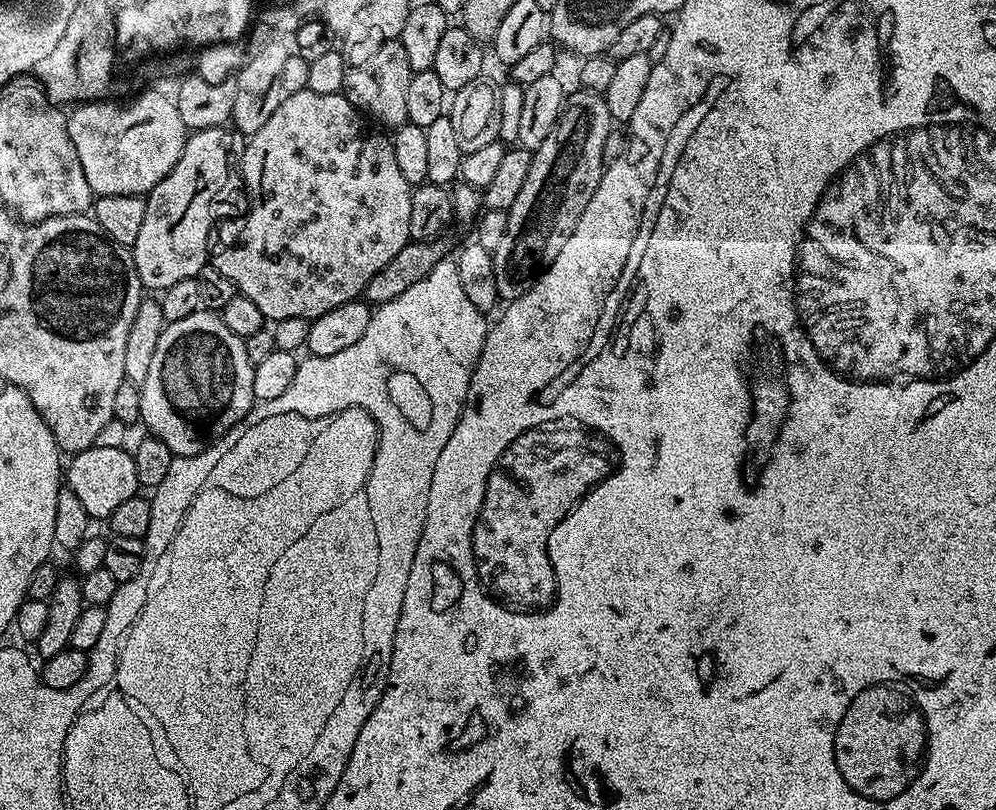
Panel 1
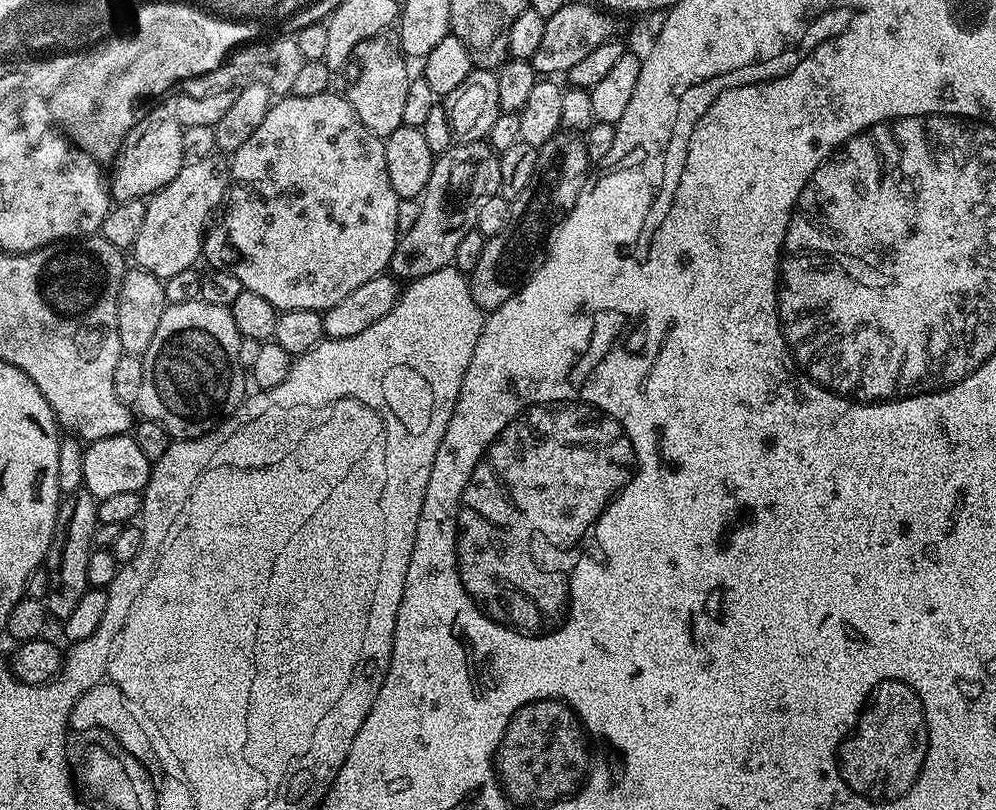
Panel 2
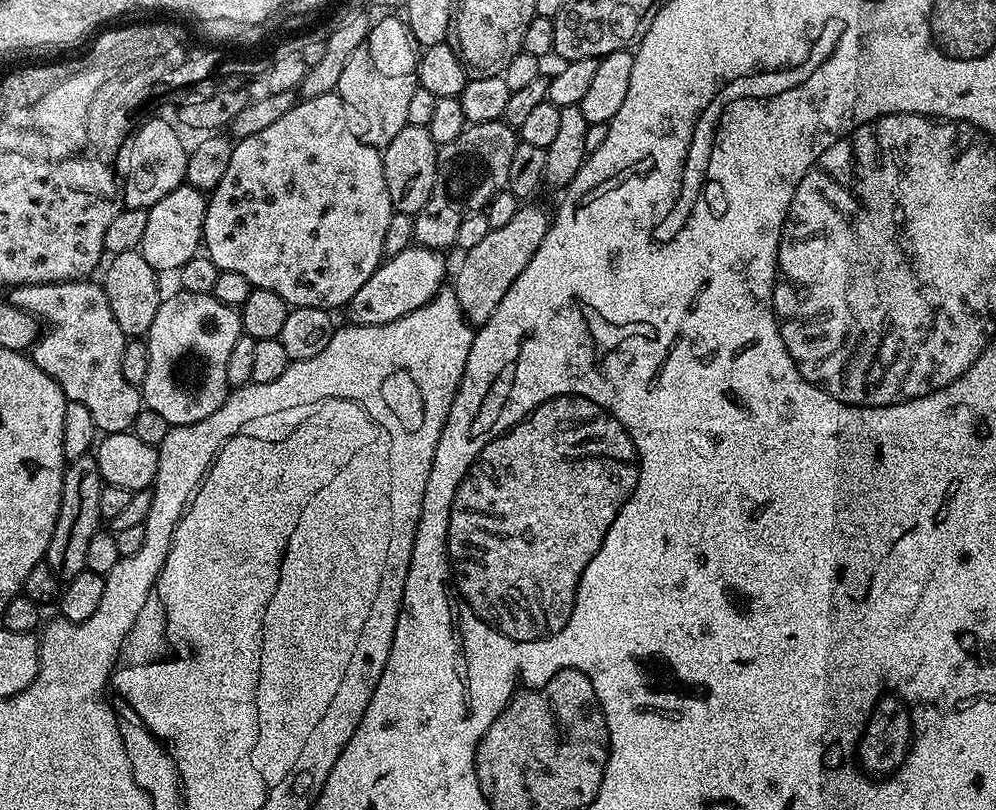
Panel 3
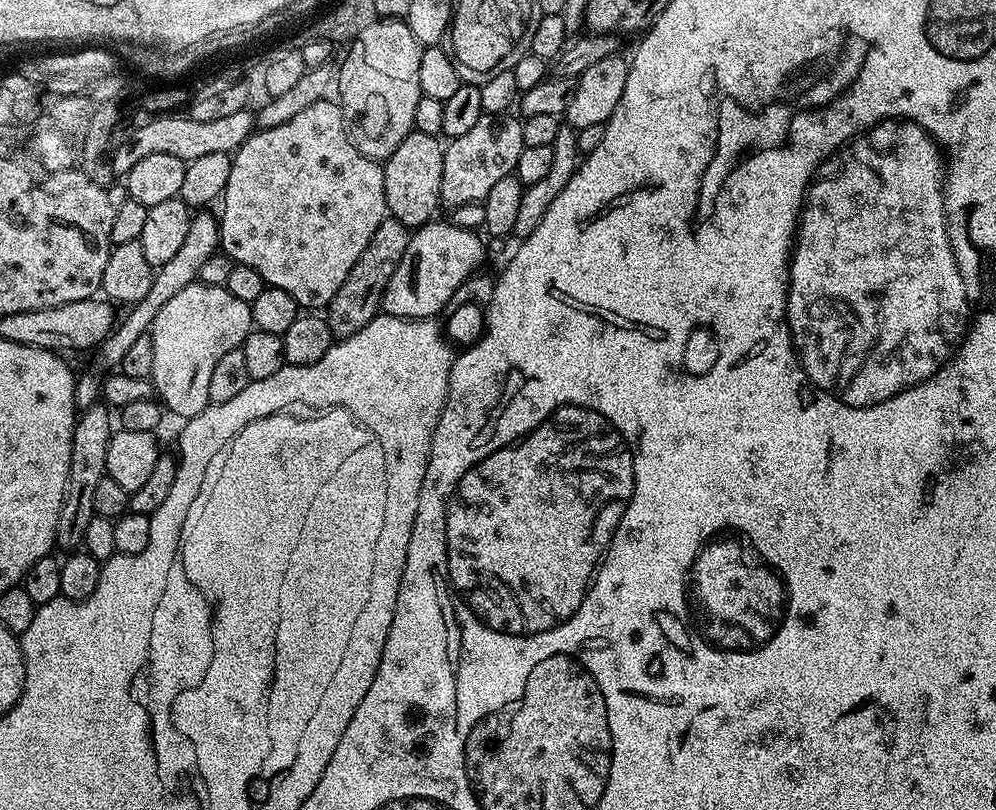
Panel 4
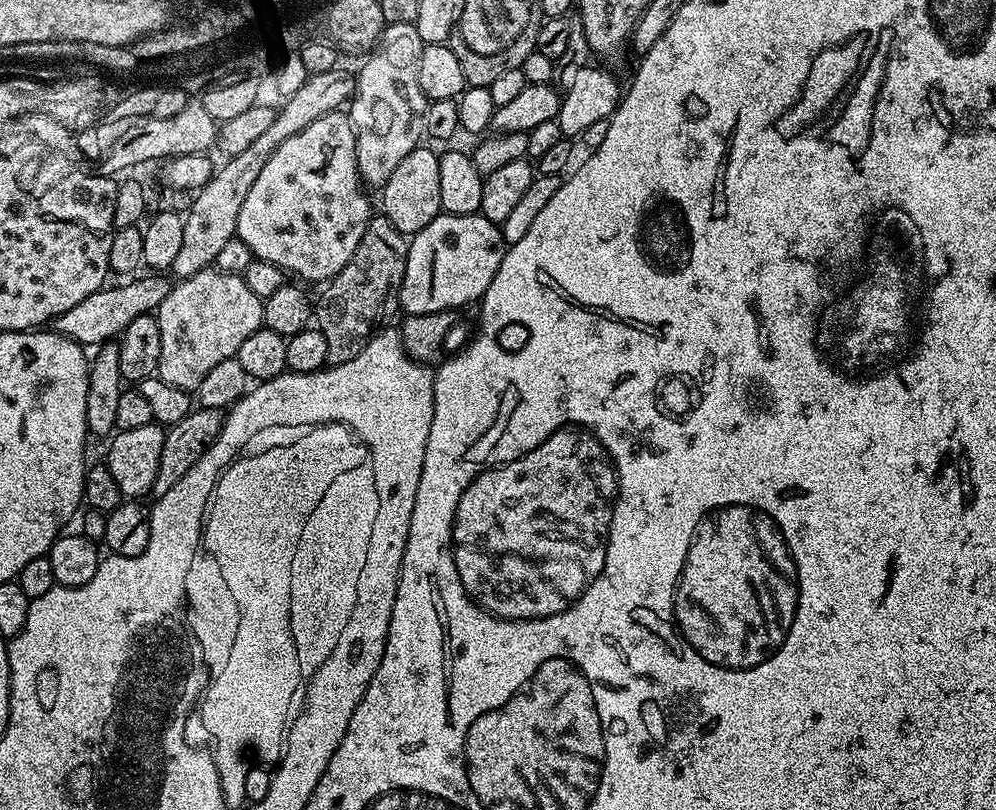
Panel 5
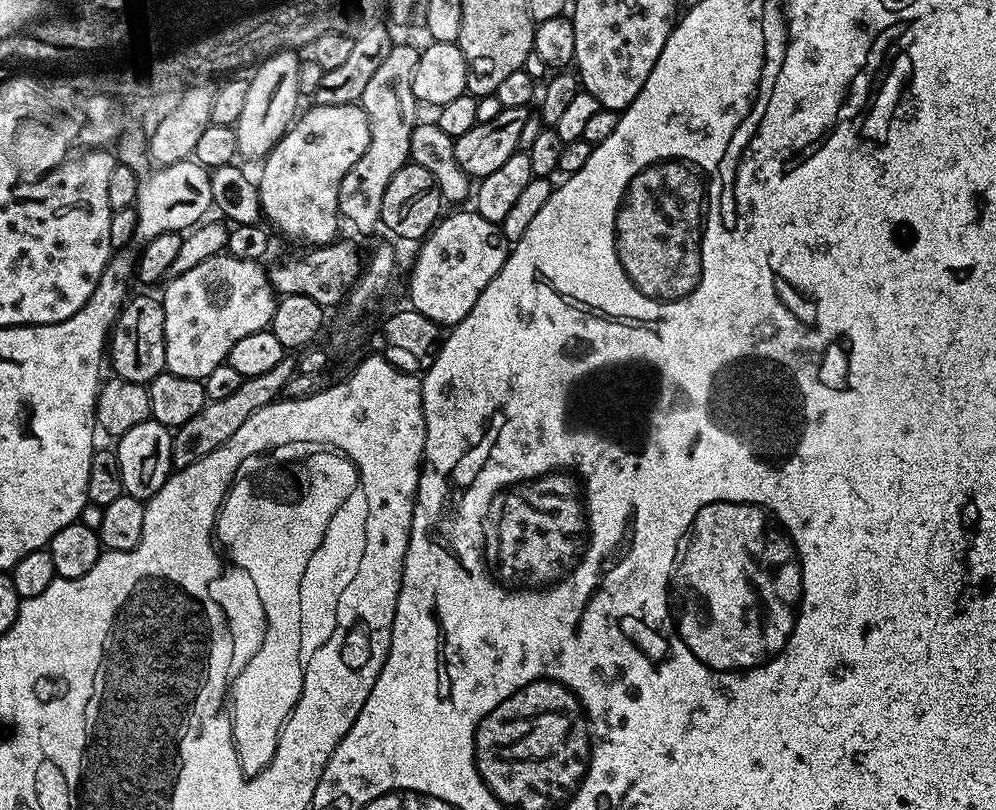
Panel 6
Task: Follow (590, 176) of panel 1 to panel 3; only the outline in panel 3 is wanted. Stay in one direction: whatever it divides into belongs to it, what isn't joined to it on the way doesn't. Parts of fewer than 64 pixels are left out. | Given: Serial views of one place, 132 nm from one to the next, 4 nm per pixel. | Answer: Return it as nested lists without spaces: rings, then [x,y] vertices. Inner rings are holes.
[[[528,202],[520,207],[514,218],[506,222],[506,226],[488,231],[486,238],[482,238],[482,242],[478,242],[478,246],[471,248],[465,255],[468,257],[464,260],[464,269],[456,276],[454,291],[458,306],[469,324],[479,326],[486,323],[498,302],[502,302],[504,291],[516,281],[522,270],[526,270],[528,257],[534,254],[534,250],[538,250],[542,238],[546,238],[550,212],[532,203],[536,202]]]

